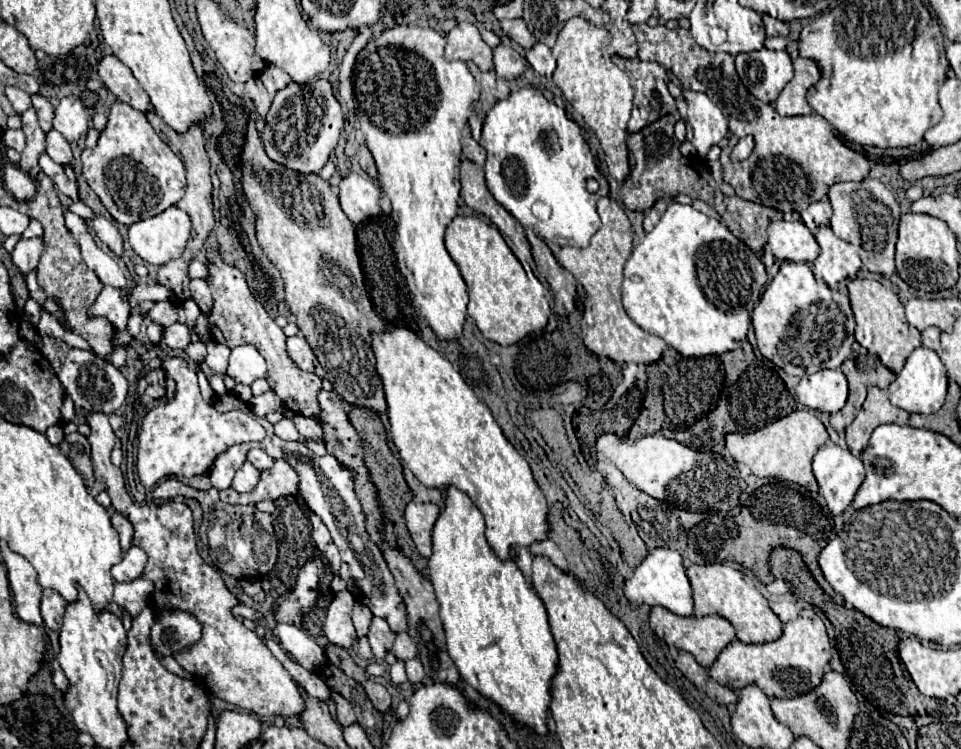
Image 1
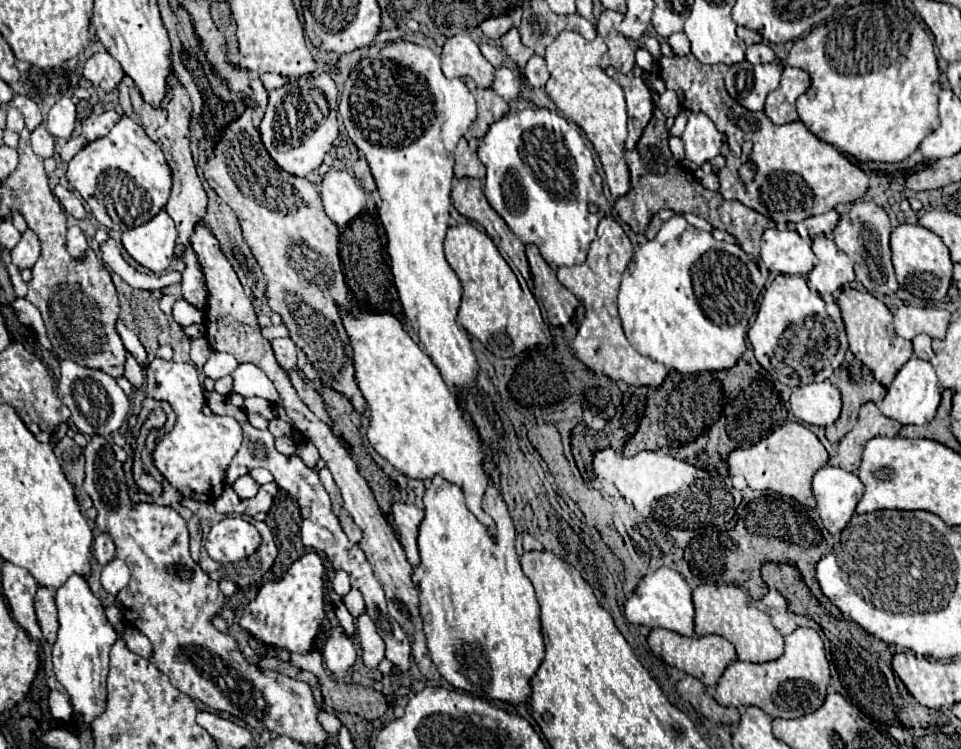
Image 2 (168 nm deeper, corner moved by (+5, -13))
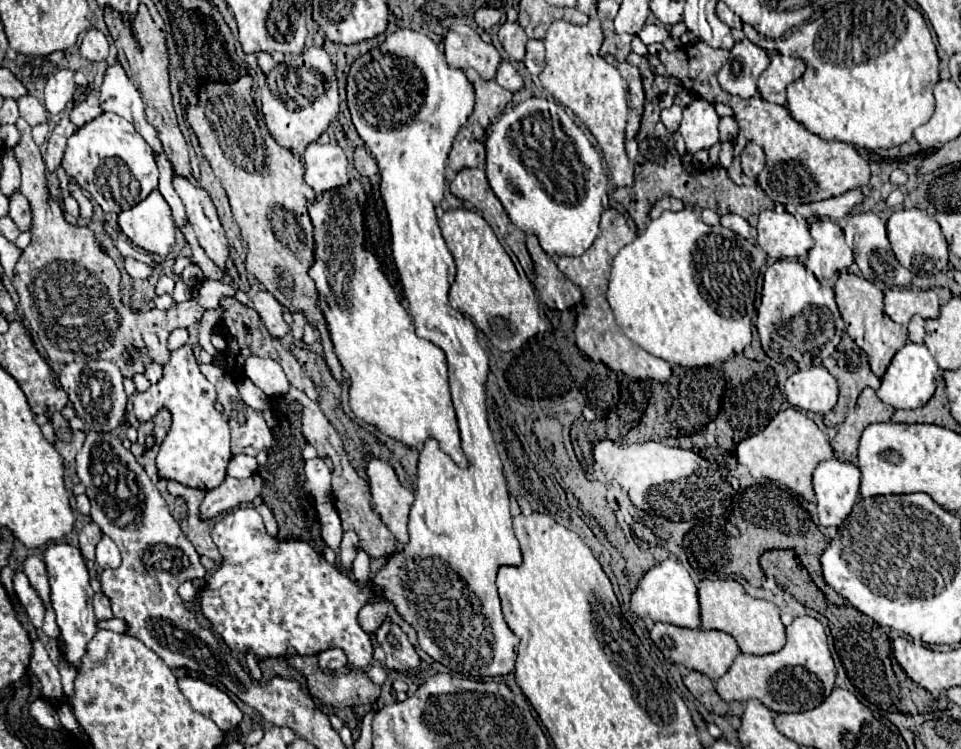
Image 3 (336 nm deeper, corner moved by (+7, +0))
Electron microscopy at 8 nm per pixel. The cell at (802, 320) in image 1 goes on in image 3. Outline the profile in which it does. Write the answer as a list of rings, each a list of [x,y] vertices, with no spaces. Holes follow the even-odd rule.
[[[777,260],[775,264],[771,264],[767,268],[765,282],[763,282],[763,294],[761,294],[761,306],[757,310],[755,326],[757,326],[765,354],[771,360],[787,366],[791,372],[821,364],[821,360],[825,356],[835,352],[835,348],[841,340],[841,334],[845,330],[845,324],[841,320],[841,314],[839,314],[835,298],[833,298],[833,290],[821,286],[817,282],[817,278],[813,276],[813,272],[807,274],[807,268],[797,260]]]

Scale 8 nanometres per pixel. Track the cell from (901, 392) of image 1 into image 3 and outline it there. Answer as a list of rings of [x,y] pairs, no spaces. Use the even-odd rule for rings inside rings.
[[[907,342],[891,360],[885,376],[881,378],[881,388],[877,390],[877,396],[893,406],[893,408],[903,408],[903,410],[913,410],[913,408],[921,408],[923,404],[927,404],[927,400],[933,396],[935,392],[935,374],[939,372],[939,366],[933,358],[933,354],[927,350],[925,344],[915,344],[915,342]]]

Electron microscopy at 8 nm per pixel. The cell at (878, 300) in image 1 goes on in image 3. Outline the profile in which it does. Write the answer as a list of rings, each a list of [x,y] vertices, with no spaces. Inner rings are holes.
[[[841,272],[837,284],[835,284],[835,300],[839,306],[839,312],[845,322],[847,334],[855,340],[855,344],[869,356],[869,366],[875,376],[883,376],[891,358],[899,348],[907,342],[907,328],[901,324],[895,324],[885,312],[883,312],[883,292],[869,280]]]

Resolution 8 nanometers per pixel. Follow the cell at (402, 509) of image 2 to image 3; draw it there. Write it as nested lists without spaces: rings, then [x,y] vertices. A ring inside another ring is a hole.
[[[365,454],[363,462],[365,462],[373,510],[379,514],[379,518],[389,528],[389,532],[401,544],[407,544],[409,542],[407,518],[409,518],[409,508],[413,504],[413,492],[399,484],[397,474],[389,462],[375,458],[371,454]]]

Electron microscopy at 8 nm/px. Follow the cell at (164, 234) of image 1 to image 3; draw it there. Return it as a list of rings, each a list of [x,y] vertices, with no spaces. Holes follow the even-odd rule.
[[[153,190],[133,208],[119,212],[119,228],[133,244],[151,254],[167,256],[173,250],[177,228],[159,190]]]

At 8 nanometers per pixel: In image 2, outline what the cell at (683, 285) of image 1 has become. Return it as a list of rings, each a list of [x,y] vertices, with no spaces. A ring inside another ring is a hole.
[[[673,215],[661,225],[655,239],[639,247],[639,253],[625,269],[619,289],[619,317],[629,343],[641,355],[663,363],[667,369],[679,373],[729,369],[745,351],[749,317],[755,313],[763,285],[765,279],[757,265],[739,245],[715,241],[711,233],[689,225],[683,215]]]

